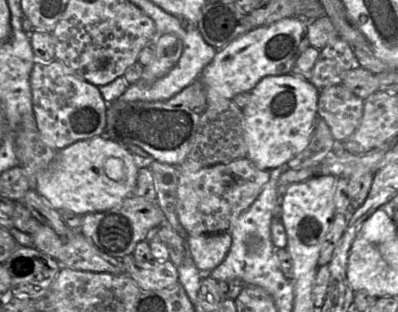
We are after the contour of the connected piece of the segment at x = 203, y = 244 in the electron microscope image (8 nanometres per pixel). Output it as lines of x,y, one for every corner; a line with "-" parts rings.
228,232
189,236
187,246
189,255
203,274
209,274
226,258
232,245

